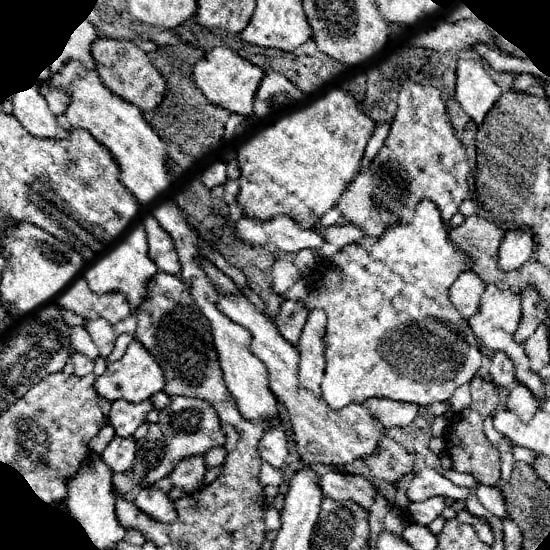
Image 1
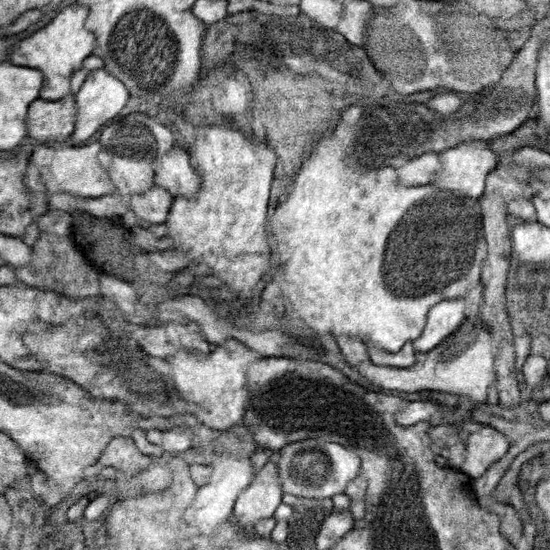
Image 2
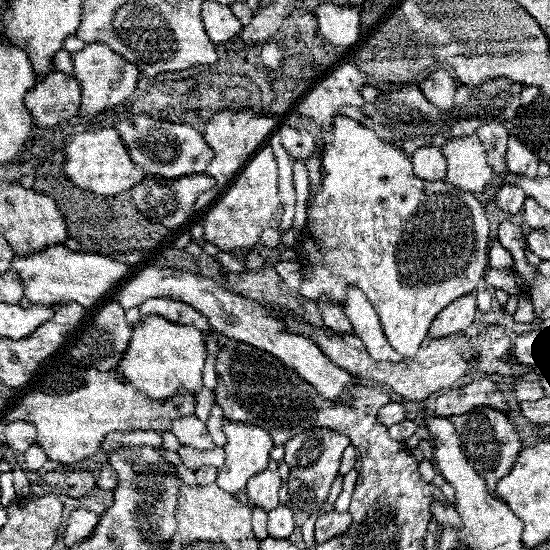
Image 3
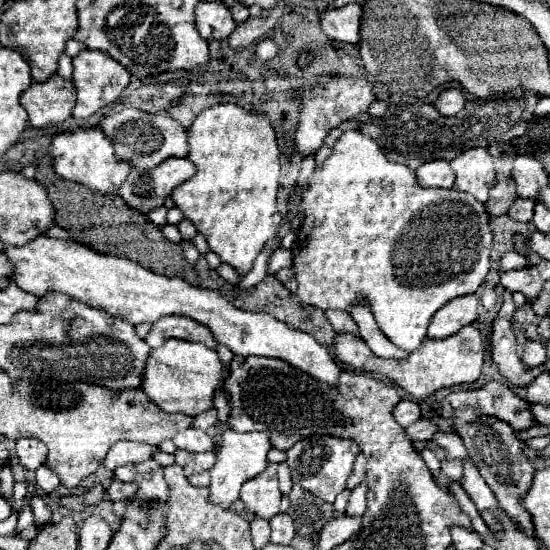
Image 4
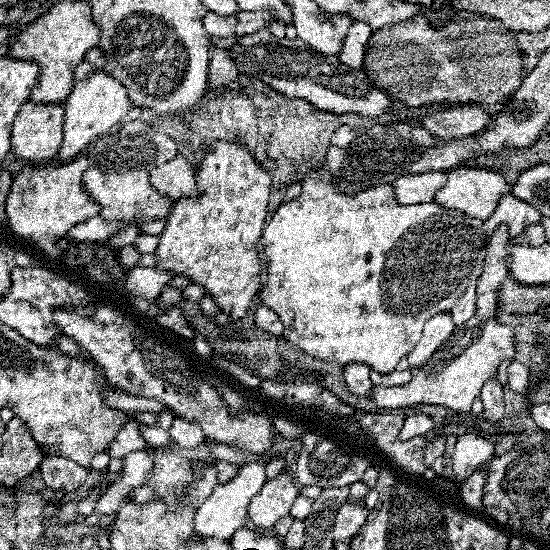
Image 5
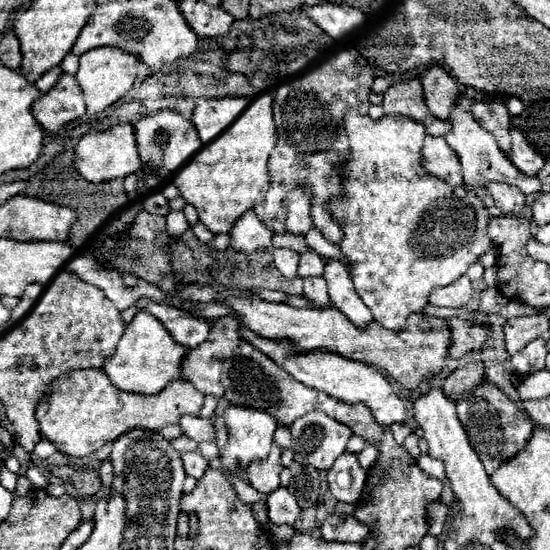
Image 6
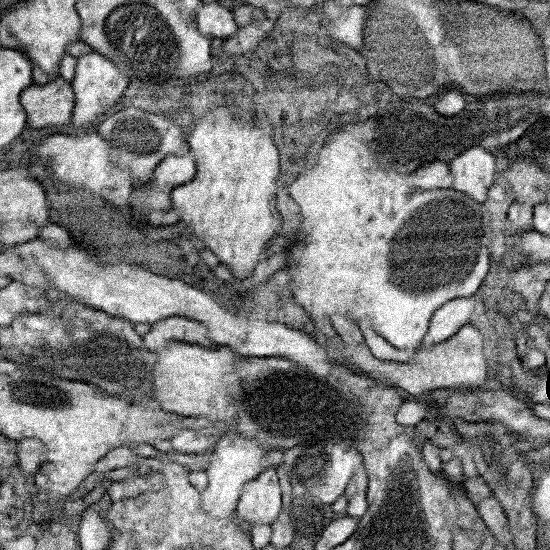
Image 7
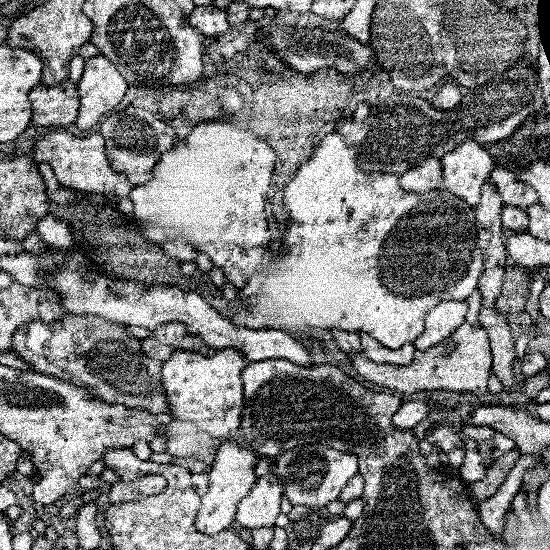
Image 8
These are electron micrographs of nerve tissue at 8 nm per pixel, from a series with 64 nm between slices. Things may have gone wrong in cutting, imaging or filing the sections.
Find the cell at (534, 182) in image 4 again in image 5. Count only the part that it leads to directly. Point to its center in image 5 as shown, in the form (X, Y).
(517, 214)

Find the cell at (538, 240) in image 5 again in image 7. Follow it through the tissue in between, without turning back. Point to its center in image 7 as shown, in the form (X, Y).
(522, 215)

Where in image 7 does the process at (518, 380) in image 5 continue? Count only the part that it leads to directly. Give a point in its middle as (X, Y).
(535, 360)

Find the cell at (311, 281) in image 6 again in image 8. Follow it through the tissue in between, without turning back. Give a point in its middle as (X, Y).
(349, 342)

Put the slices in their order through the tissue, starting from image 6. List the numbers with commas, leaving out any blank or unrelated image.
6, 1, 3, 4, 7, 8, 2, 5

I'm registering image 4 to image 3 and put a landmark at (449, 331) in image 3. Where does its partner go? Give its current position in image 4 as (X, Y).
(450, 326)

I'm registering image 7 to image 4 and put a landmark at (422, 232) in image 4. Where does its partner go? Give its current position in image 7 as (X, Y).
(422, 232)

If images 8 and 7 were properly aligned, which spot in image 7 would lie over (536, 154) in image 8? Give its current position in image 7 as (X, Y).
(544, 158)

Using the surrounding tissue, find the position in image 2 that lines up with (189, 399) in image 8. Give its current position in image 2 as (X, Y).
(189, 391)

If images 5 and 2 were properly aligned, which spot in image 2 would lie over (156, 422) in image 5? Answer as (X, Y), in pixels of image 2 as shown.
(142, 436)

